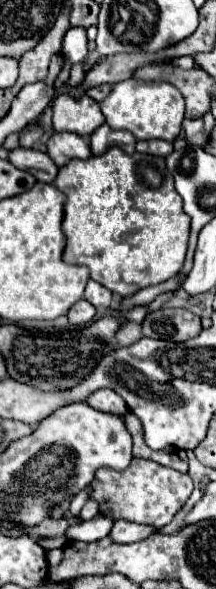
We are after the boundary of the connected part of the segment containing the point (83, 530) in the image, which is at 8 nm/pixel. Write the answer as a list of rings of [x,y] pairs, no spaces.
[[[96,515],[94,519],[90,521],[84,521],[84,523],[72,523],[66,531],[66,537],[70,541],[84,541],[84,543],[94,543],[94,541],[100,541],[104,539],[110,529],[112,529],[112,523],[110,517],[102,517],[102,515]]]

